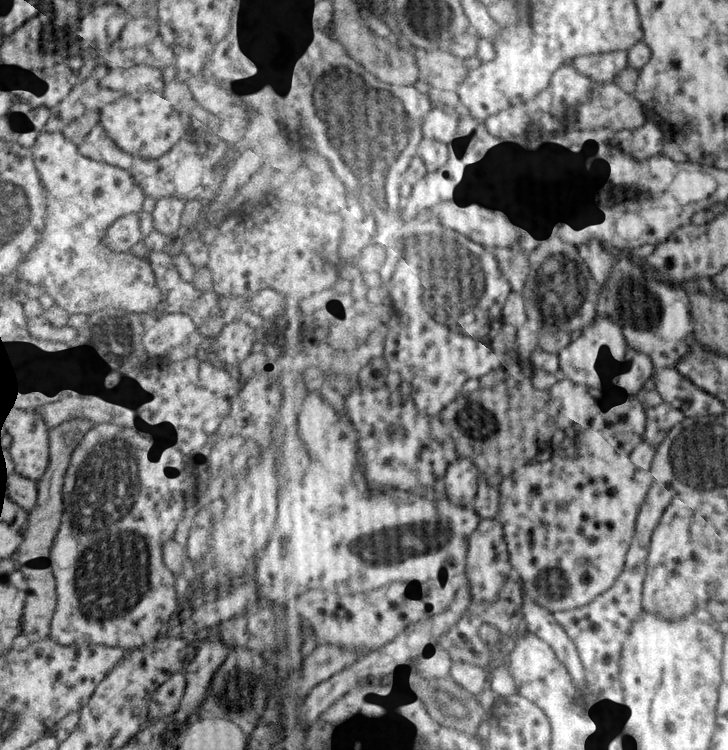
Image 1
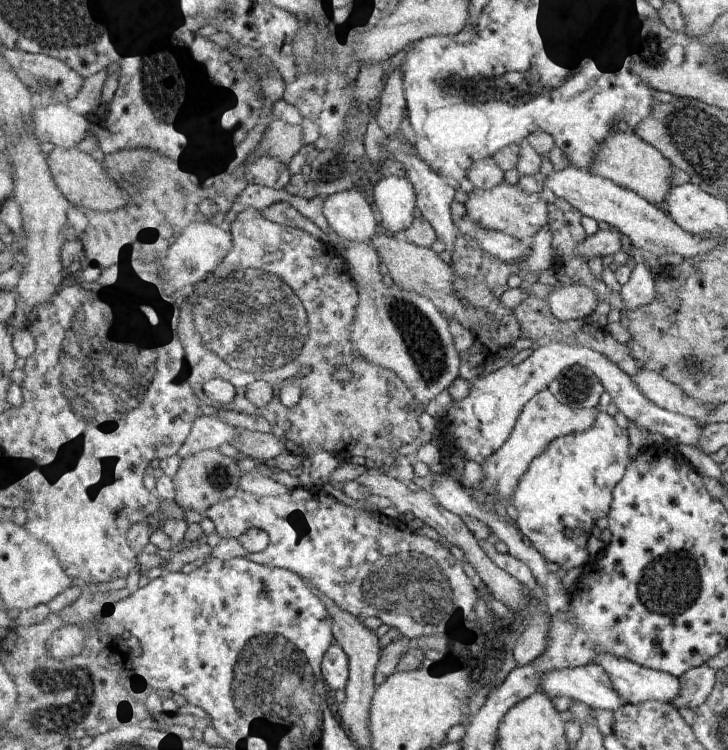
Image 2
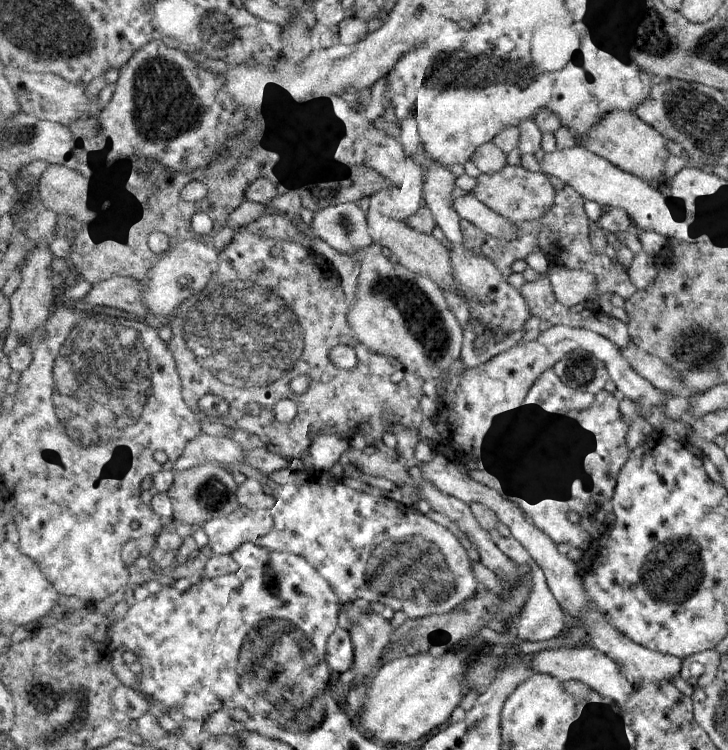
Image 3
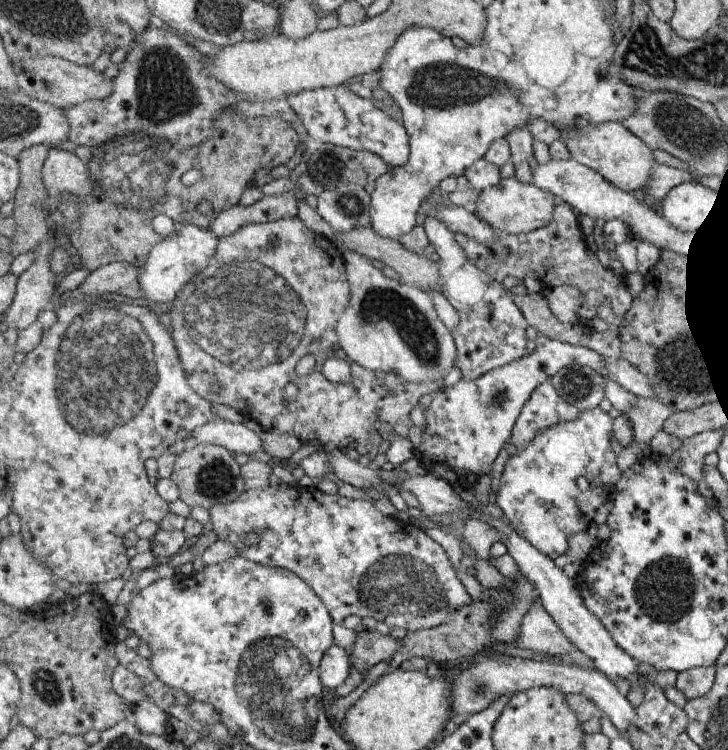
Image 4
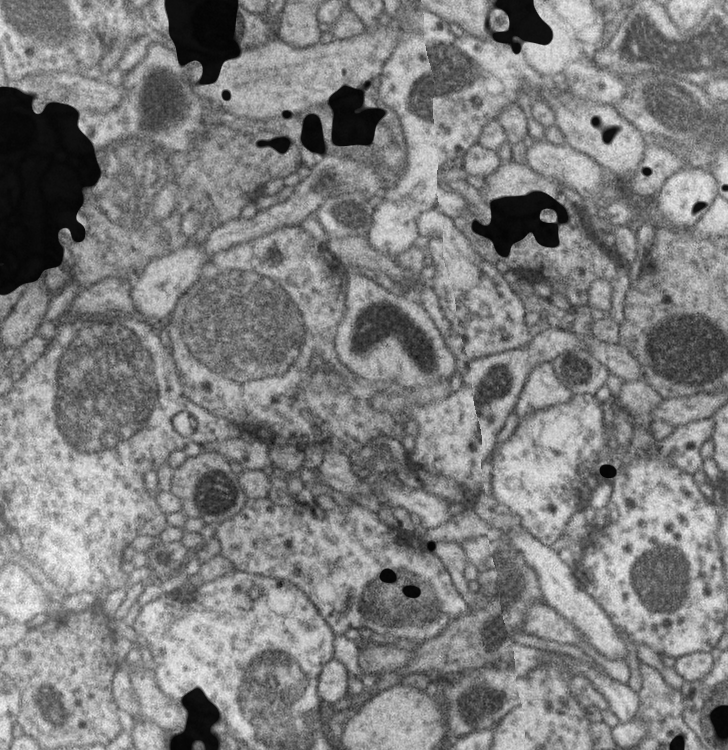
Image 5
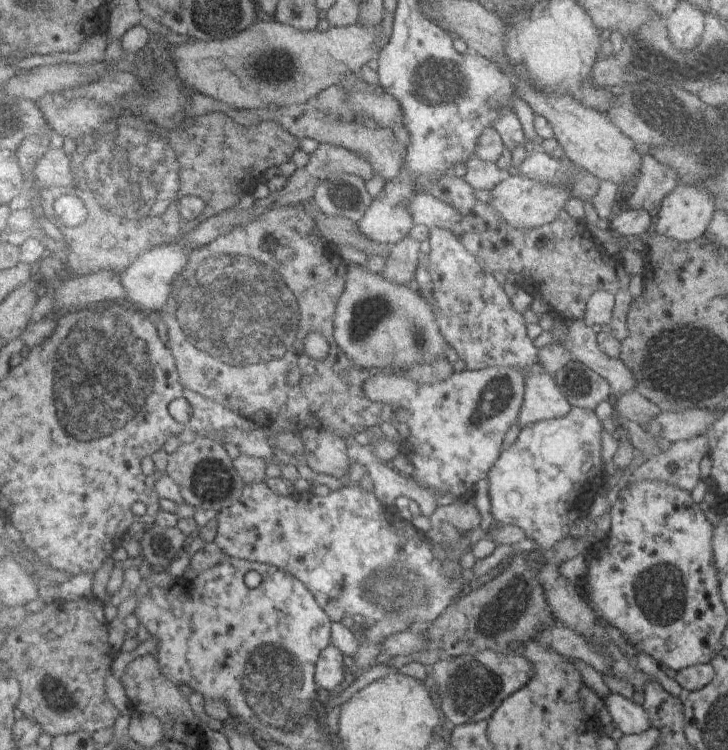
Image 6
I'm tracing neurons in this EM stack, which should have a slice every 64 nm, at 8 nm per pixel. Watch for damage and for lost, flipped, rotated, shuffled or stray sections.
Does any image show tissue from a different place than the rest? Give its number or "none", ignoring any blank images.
1

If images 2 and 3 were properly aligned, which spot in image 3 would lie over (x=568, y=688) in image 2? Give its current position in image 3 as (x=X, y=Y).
(x=573, y=672)

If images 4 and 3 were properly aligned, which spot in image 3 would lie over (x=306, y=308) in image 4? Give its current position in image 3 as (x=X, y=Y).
(x=301, y=324)

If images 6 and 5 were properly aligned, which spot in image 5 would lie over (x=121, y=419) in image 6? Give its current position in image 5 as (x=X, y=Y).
(x=123, y=432)

